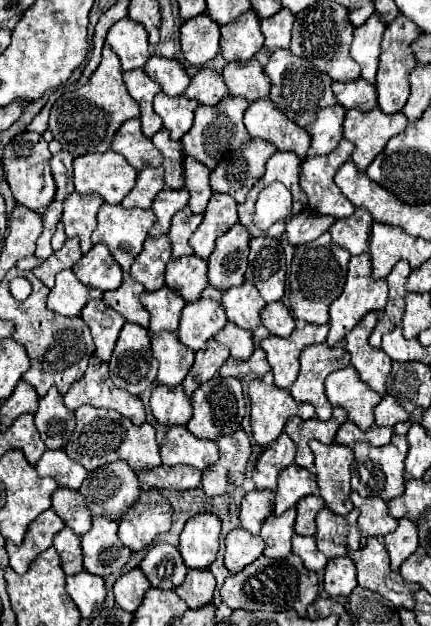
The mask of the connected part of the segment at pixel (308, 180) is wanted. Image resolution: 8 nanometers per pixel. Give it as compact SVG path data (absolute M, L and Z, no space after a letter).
M346 138L328 156L306 156L302 162L300 186L308 194L310 210L318 214L330 214L334 218L348 218L354 214L354 204L334 184L336 170L352 156L354 144Z

